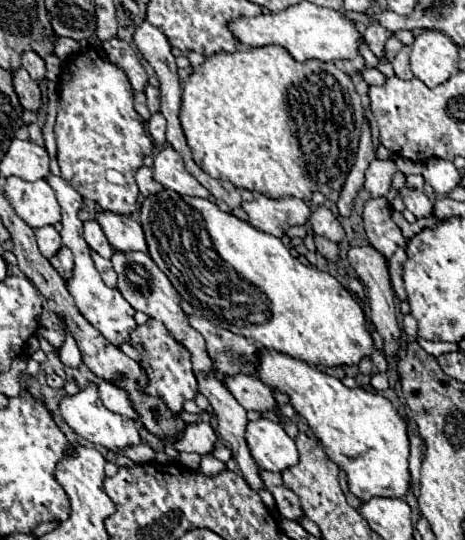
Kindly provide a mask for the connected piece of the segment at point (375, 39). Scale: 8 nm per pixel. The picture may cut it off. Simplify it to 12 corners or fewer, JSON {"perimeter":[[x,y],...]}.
{"perimeter":[[371,23],[363,33],[369,49],[383,57],[391,31]]}

